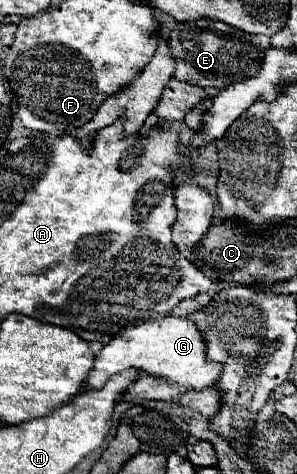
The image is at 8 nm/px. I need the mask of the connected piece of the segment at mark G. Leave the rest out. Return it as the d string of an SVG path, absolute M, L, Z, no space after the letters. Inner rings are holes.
M162 315L158 319L148 319L144 323L128 327L122 335L114 337L96 357L94 369L90 371L84 387L86 389L104 387L104 383L110 375L120 373L130 367L138 367L150 375L164 377L164 379L184 385L188 389L212 387L212 385L216 385L216 379L220 379L220 375L224 371L224 365L208 359L206 341L204 341L200 327L190 319L170 317L170 315Z

